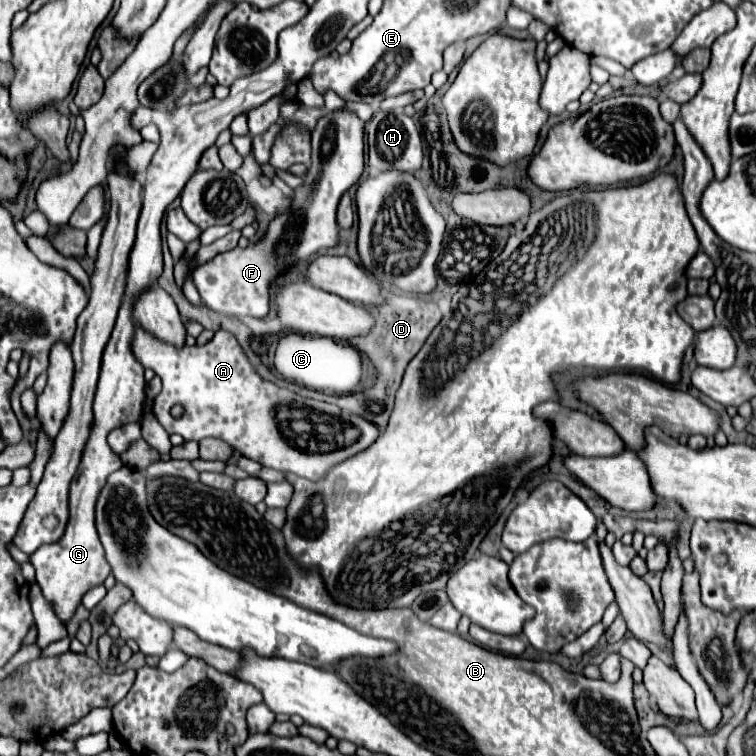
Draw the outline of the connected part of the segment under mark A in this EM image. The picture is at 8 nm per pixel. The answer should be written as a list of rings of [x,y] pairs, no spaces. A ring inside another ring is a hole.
[[[137,326],[133,338],[133,352],[137,354],[137,360],[145,368],[151,368],[163,380],[163,388],[153,400],[153,416],[169,434],[181,434],[185,440],[195,440],[195,442],[203,438],[219,438],[227,442],[233,450],[237,450],[241,456],[247,456],[259,462],[261,466],[275,468],[281,472],[291,472],[307,480],[321,480],[329,468],[369,448],[371,442],[379,436],[375,424],[359,416],[343,418],[337,414],[327,414],[325,408],[317,410],[315,404],[291,404],[291,400],[295,400],[295,396],[291,396],[291,390],[279,388],[277,384],[261,378],[259,372],[251,366],[249,358],[245,356],[239,340],[229,332],[223,330],[215,332],[215,336],[203,346],[195,344],[177,350],[171,348],[169,344],[153,340],[151,334],[143,332]],[[175,404],[185,406],[185,416],[181,418],[171,416],[169,410]]]

